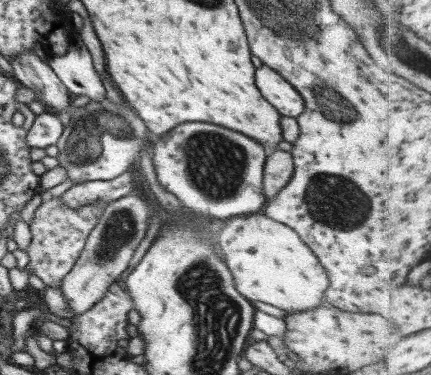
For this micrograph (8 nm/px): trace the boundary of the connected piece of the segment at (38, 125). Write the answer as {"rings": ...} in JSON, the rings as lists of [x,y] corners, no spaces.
{"rings":[[[48,110],[36,115],[26,133],[24,144],[28,148],[43,149],[47,146],[56,145],[63,131],[64,119],[60,114]]]}

